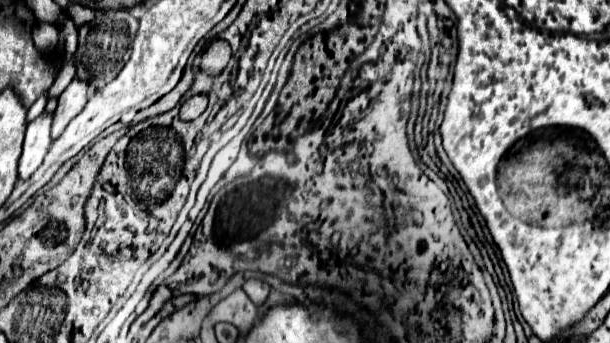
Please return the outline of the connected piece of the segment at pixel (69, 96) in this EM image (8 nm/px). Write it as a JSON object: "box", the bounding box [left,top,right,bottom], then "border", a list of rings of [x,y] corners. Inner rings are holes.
{"box":[51,78,89,140],"border":[[[73,78],[71,84],[61,92],[59,104],[57,104],[57,110],[55,110],[53,128],[51,128],[53,140],[63,132],[63,128],[69,124],[69,120],[71,120],[73,116],[77,116],[77,114],[83,110],[83,104],[89,100],[87,88],[89,88],[87,80]]]}

